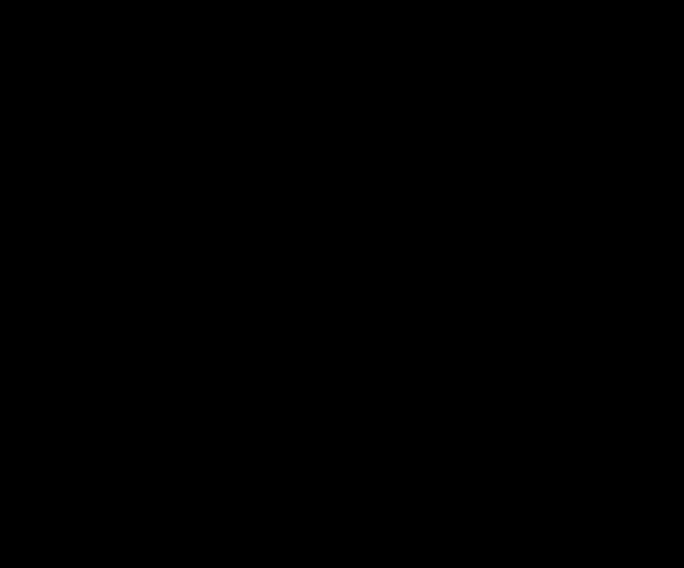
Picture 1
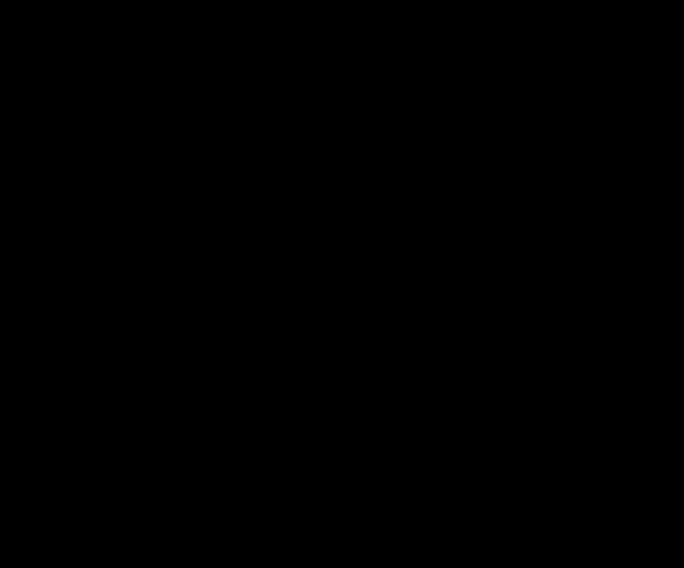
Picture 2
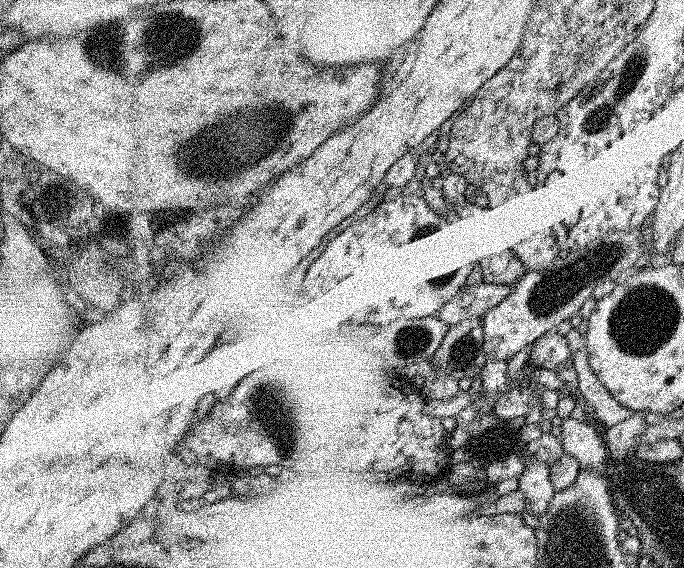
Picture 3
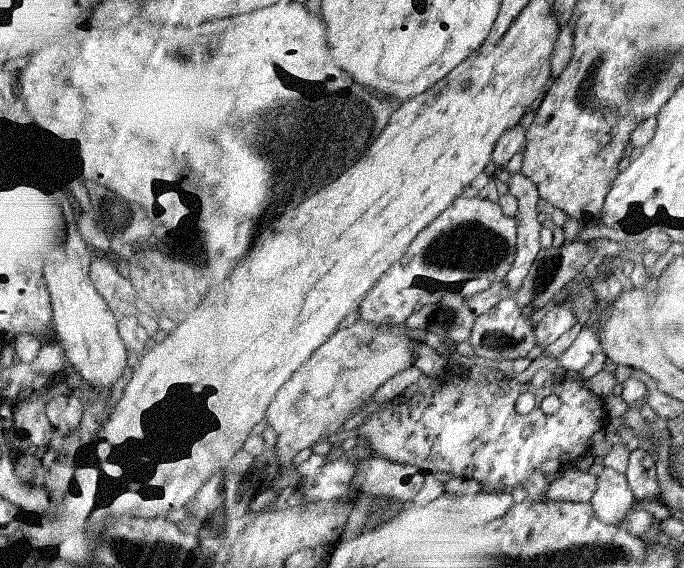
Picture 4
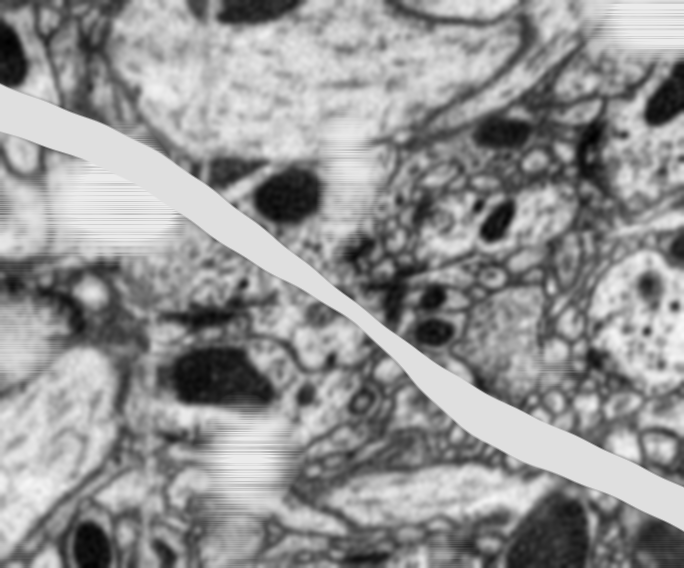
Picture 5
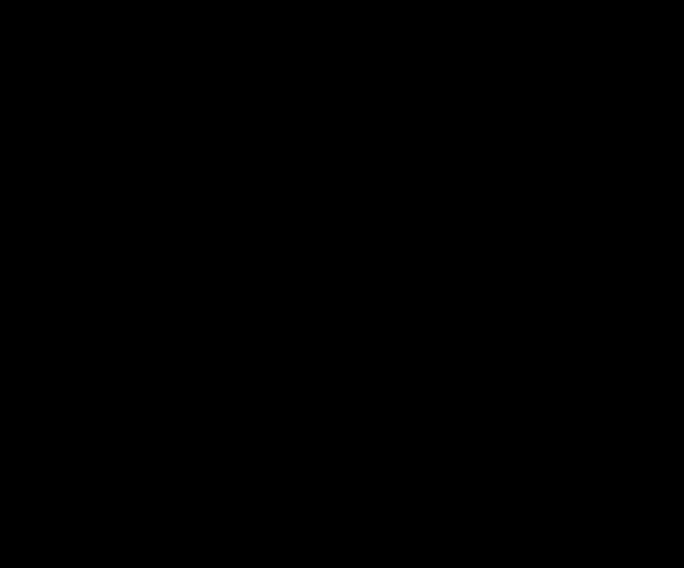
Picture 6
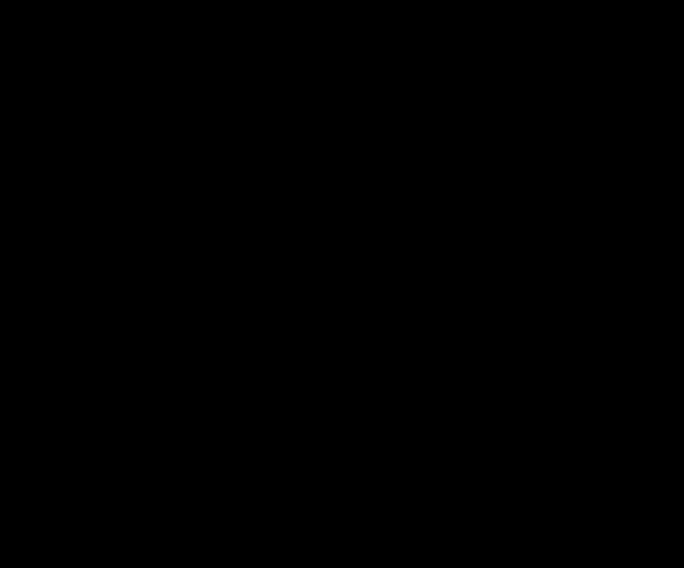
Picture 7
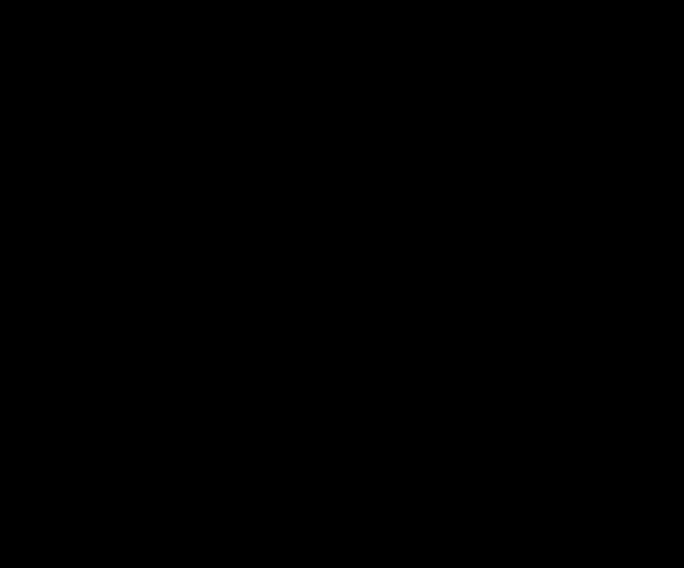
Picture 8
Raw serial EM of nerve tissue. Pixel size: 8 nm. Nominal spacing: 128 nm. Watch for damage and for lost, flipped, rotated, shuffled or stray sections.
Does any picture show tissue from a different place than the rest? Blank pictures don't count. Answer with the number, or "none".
none

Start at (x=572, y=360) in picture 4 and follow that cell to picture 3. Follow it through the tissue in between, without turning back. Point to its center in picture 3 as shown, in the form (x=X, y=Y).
(x=551, y=352)

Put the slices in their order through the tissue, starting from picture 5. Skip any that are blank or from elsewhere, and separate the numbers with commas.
5, 3, 4

